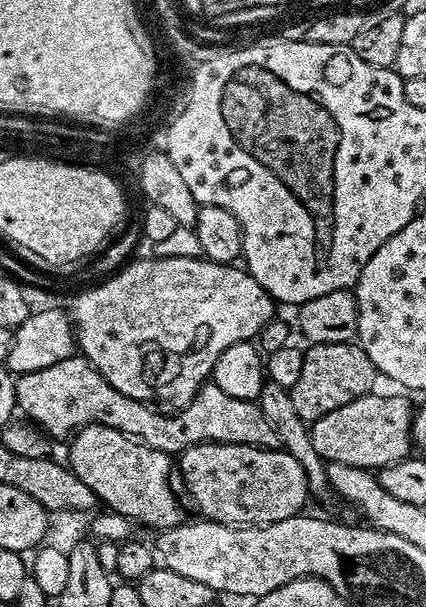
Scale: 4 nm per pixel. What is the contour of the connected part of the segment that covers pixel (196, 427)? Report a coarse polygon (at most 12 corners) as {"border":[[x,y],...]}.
{"border":[[83,356],[16,378],[56,440],[105,426],[169,456],[203,442],[281,449],[256,402],[211,380],[163,414]]}

